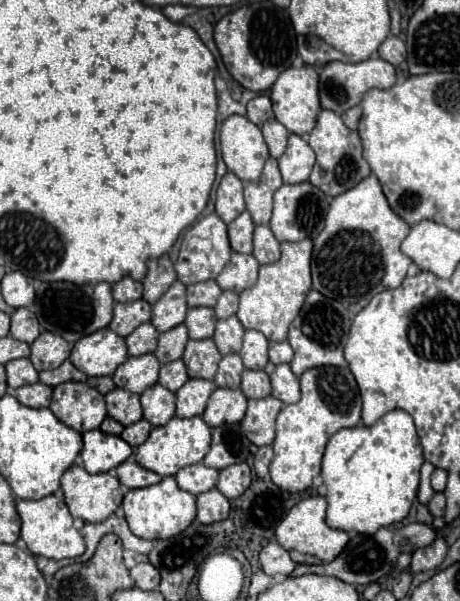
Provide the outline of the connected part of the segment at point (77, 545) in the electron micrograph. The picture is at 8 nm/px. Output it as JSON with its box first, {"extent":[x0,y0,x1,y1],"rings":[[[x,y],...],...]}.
{"extent":[16,494,84,560],"rings":[[[50,494],[40,500],[16,500],[16,510],[22,520],[20,538],[26,542],[28,550],[34,556],[44,556],[48,560],[78,558],[84,554],[84,540],[74,528],[68,506],[60,494]]]}

